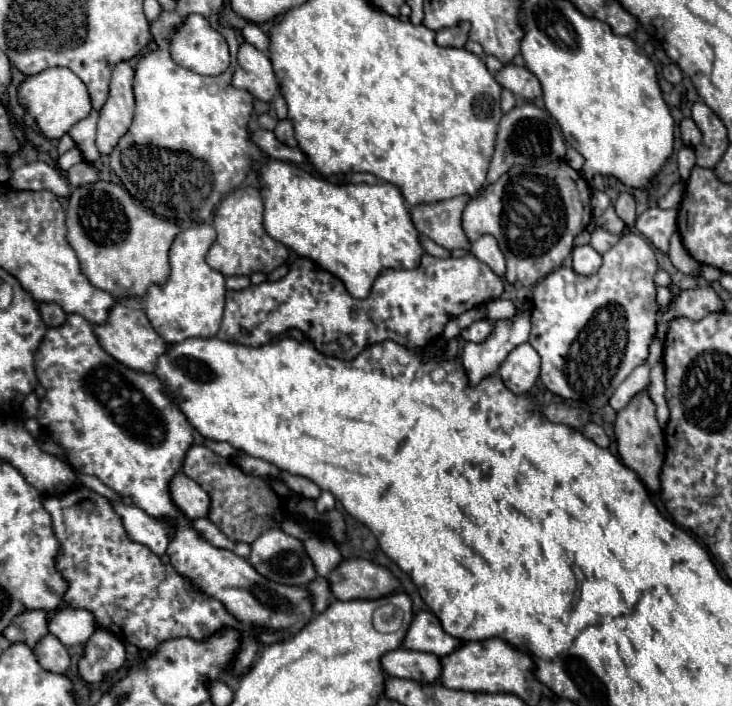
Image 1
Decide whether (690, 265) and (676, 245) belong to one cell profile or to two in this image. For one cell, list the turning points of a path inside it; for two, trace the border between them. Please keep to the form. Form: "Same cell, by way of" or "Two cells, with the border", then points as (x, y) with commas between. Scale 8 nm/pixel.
Same cell, by way of (680, 255)

